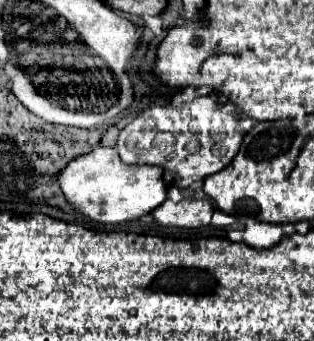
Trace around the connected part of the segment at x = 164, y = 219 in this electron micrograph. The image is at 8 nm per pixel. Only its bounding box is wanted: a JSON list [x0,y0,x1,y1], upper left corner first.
[150,200,214,228]

